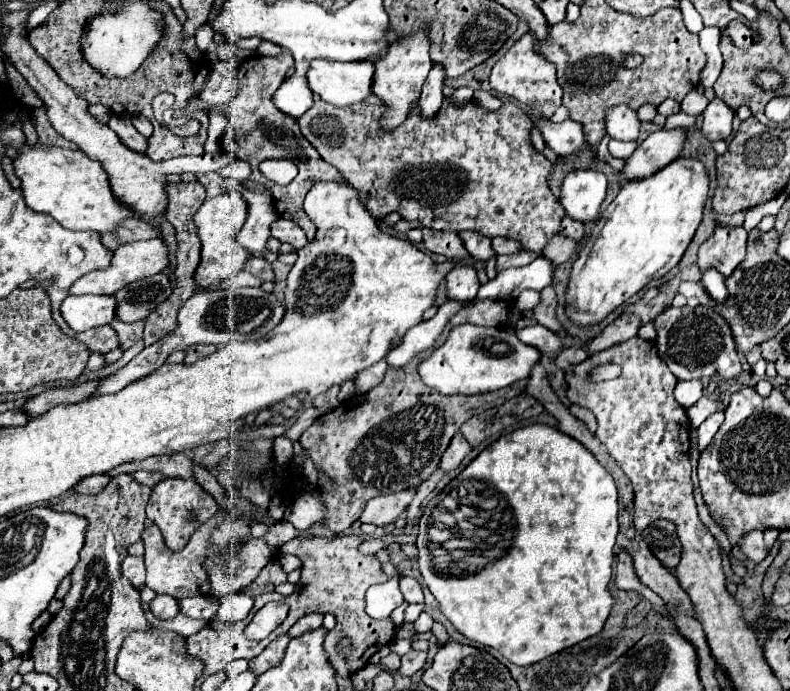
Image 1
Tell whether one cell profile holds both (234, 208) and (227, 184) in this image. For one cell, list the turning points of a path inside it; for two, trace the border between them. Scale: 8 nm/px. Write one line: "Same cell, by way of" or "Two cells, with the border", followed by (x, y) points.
Two cells, with the border (223, 191), (240, 195), (240, 198), (245, 200), (247, 206), (246, 221), (237, 239), (254, 256)

